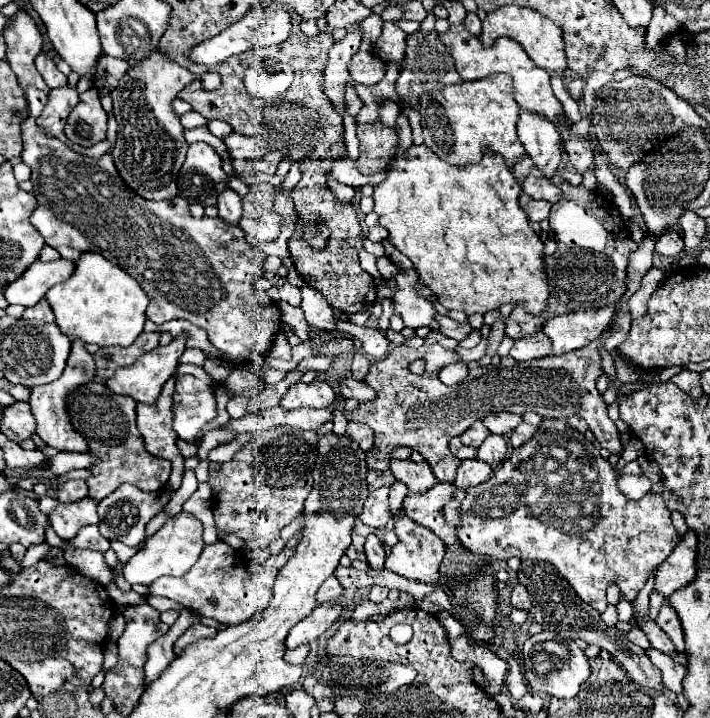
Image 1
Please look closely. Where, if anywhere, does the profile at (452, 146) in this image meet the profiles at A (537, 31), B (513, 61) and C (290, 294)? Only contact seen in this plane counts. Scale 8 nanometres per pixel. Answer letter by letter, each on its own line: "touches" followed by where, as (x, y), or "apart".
A: apart
B: touches (497, 73)
C: apart

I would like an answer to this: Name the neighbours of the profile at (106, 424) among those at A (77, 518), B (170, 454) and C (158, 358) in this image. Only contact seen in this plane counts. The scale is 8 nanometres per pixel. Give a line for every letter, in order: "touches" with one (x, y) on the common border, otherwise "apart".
A: touches (93, 499)
B: touches (149, 451)
C: touches (119, 394)

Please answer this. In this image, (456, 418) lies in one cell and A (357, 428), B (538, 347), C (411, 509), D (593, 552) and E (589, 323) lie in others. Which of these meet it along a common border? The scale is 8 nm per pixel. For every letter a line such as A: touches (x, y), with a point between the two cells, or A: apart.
A: touches (370, 427)
B: touches (528, 360)
C: touches (446, 482)
D: touches (554, 418)
E: touches (586, 344)

